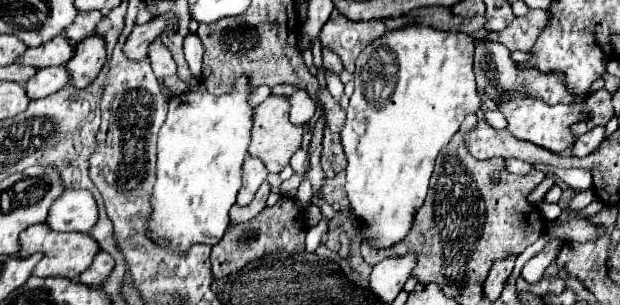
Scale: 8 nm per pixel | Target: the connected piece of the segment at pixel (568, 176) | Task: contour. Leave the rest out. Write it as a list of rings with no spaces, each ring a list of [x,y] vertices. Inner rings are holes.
[[[532,162],[532,166],[540,172],[550,172],[554,176],[562,178],[570,188],[576,188],[576,190],[592,188],[592,174],[588,170],[582,170],[582,168],[556,168],[556,166],[542,164],[542,162]]]

